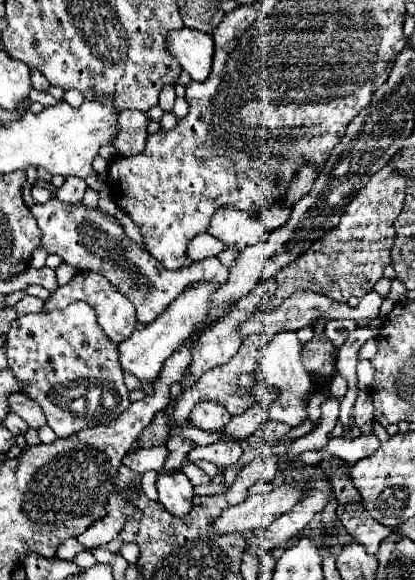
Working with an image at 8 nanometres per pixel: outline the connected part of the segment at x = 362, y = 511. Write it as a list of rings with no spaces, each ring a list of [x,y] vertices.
[[[362,500],[360,502],[348,502],[344,506],[340,522],[346,528],[346,532],[366,548],[368,554],[376,554],[382,538],[386,538],[386,534],[392,532],[390,528],[382,526],[378,520],[374,520],[370,516],[370,512]]]

